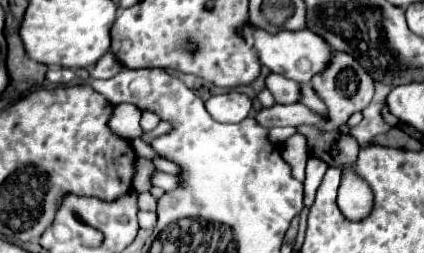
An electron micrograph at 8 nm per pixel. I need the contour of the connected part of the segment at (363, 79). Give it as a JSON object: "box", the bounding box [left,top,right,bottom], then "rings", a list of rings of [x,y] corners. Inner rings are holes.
{"box":[312,54,374,128],"rings":[[[334,54],[334,62],[330,62],[328,70],[324,70],[322,74],[312,78],[312,90],[324,100],[326,108],[328,108],[328,116],[330,128],[338,128],[340,124],[344,124],[354,112],[364,110],[374,94],[374,82],[372,78],[366,74],[366,70],[362,70],[362,66],[358,66],[358,62],[354,62],[354,58],[350,58],[348,54]]]}

